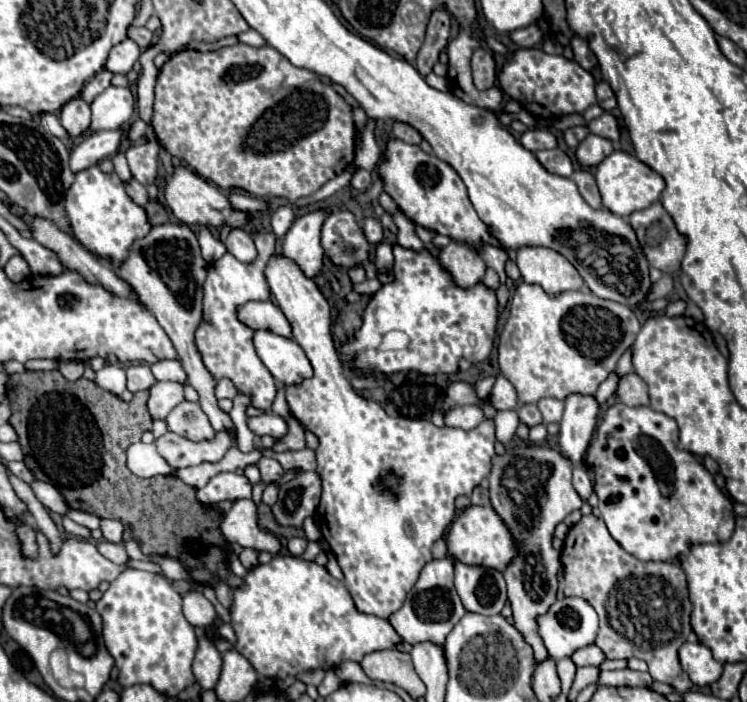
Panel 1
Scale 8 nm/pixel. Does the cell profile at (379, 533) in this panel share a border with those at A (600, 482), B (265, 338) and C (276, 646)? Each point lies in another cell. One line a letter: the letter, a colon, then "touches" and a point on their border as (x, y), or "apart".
A: apart
B: touches (308, 360)
C: touches (356, 607)

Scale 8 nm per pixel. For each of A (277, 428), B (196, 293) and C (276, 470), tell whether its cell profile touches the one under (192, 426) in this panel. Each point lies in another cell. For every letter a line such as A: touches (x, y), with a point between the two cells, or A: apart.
A: apart
B: touches (206, 416)
C: apart

